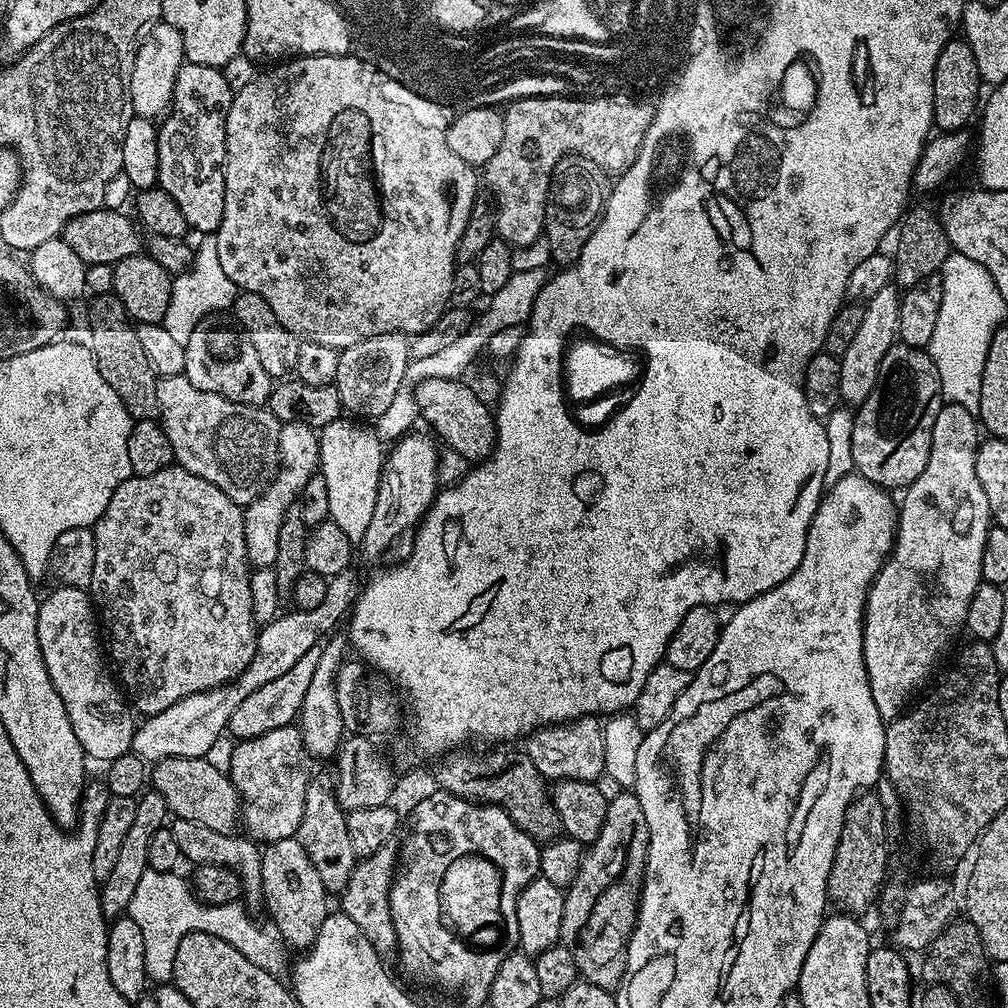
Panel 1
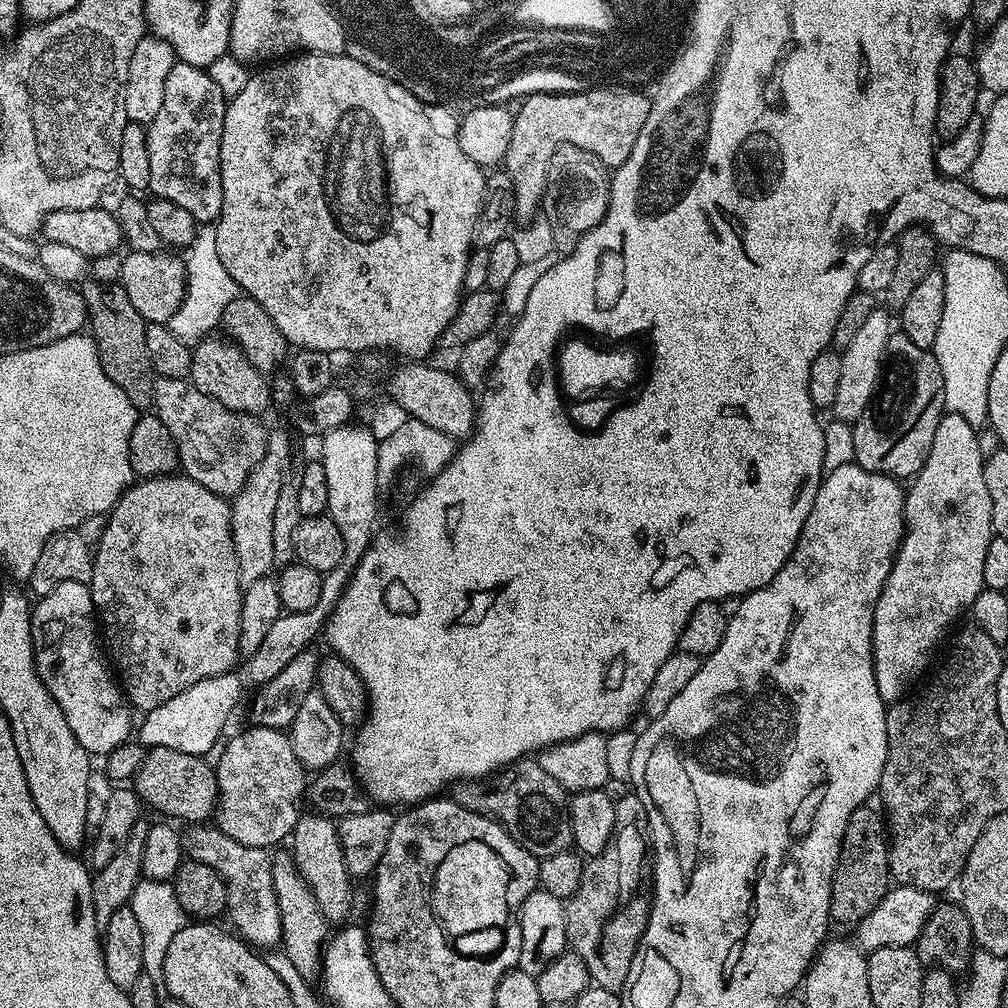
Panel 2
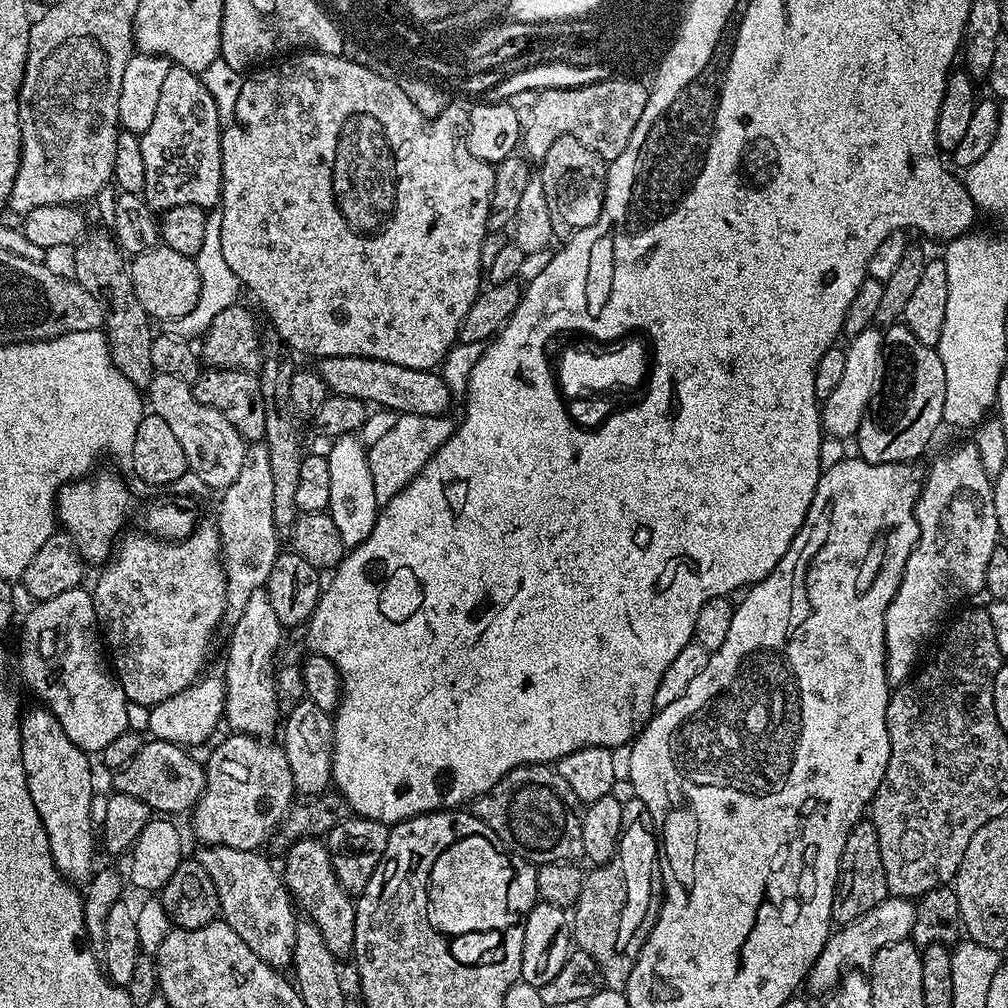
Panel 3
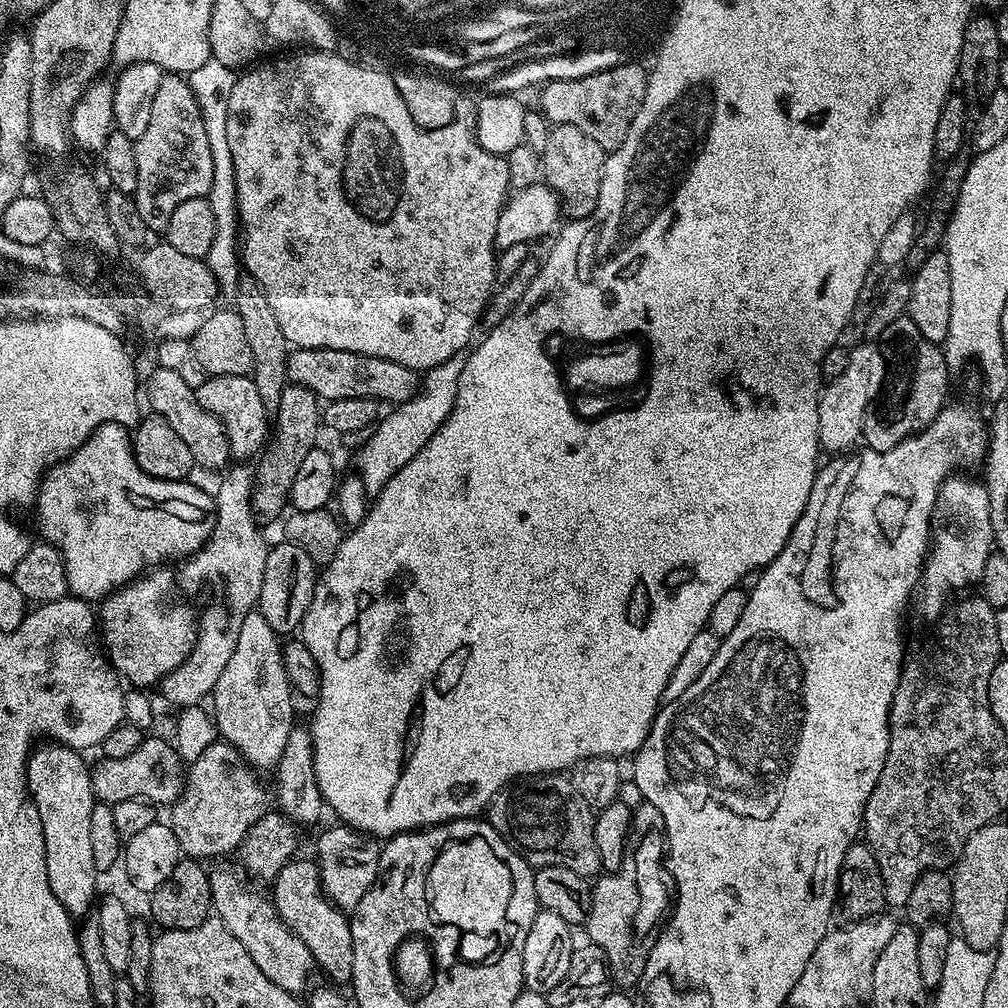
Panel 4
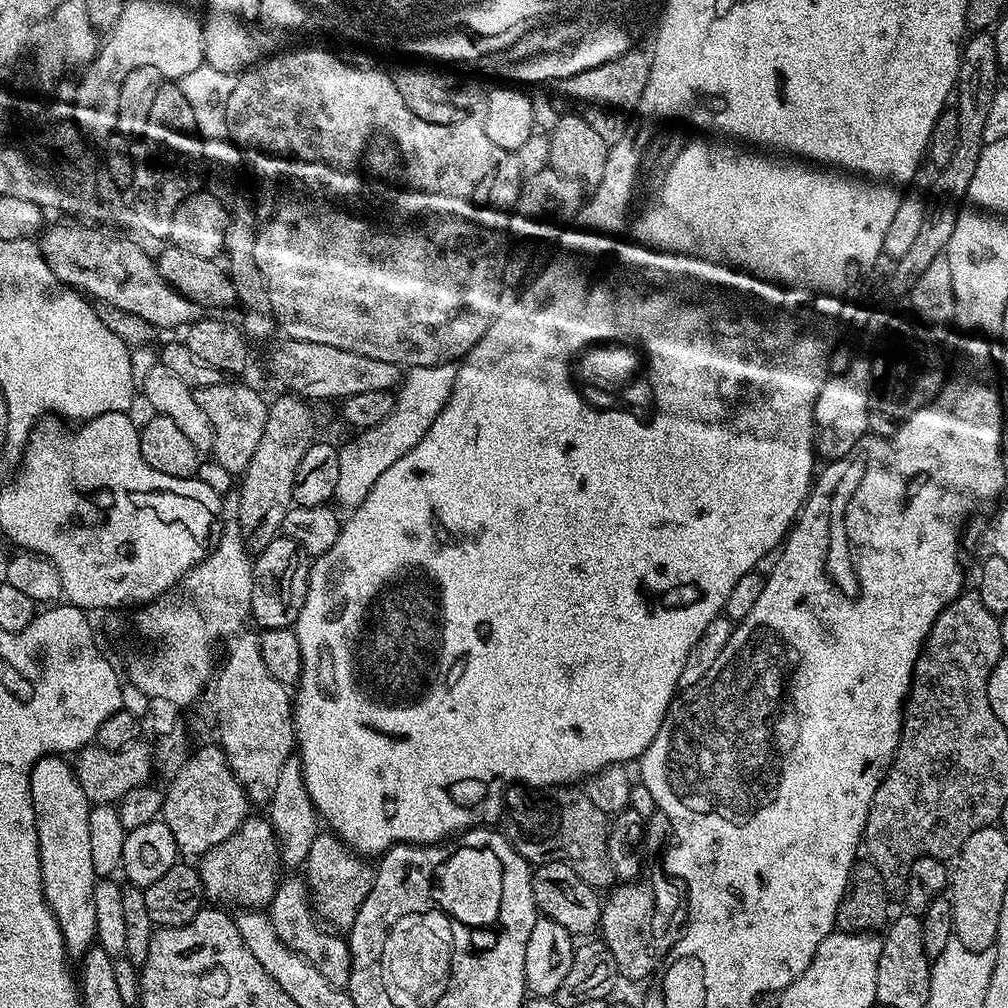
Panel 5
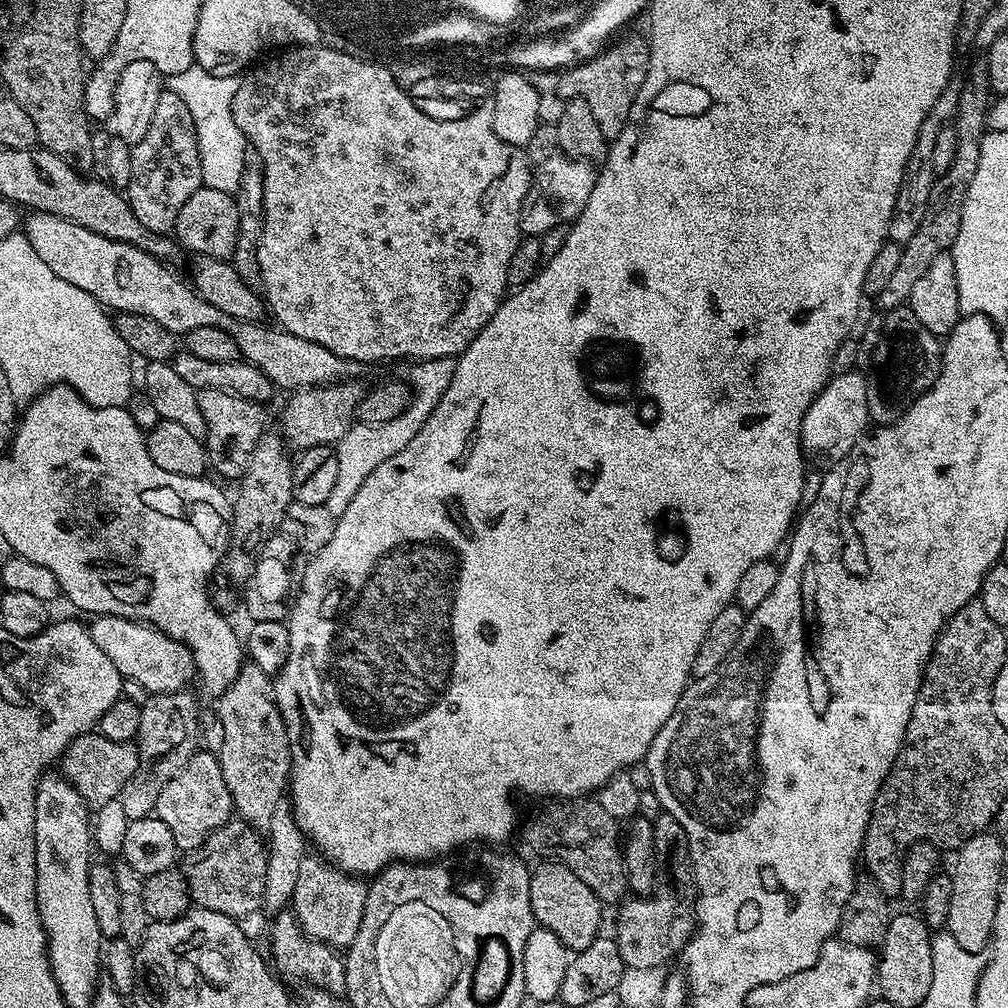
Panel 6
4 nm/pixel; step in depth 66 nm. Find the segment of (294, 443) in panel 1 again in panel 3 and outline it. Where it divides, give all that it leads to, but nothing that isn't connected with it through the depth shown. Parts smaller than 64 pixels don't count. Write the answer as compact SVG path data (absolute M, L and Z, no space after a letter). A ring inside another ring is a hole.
M256 442L249 447L238 476L228 488L223 489L221 496L224 497L220 500L220 513L214 517L214 523L220 532L220 555L226 578L223 623L231 626L238 622L246 606L246 598L250 598L254 590L267 585L270 566L274 566L278 555L278 533L274 526L274 478L268 449L263 443Z

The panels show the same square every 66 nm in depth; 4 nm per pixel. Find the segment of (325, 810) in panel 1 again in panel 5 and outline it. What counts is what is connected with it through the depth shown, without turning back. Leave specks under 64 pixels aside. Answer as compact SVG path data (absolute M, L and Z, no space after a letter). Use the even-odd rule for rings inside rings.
M288 874L288 877L285 875L277 883L274 898L266 909L274 926L274 934L278 934L278 938L282 938L282 942L290 946L290 950L306 958L306 962L310 962L310 966L314 966L314 970L318 970L322 978L333 982L347 982L352 973L352 955L347 939L321 923L312 910L307 883L299 875L292 875L296 874Z

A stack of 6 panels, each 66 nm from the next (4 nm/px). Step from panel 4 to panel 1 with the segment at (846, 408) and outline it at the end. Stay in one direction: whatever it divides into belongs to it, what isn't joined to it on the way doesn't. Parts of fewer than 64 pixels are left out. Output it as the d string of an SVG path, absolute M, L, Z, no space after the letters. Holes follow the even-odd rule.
M889 286L878 290L878 294L874 294L874 298L863 305L862 326L858 326L858 335L851 340L846 354L839 357L842 374L840 399L845 405L859 406L866 402L866 398L870 398L880 373L882 358L886 358L886 350L890 350L890 346L898 340L900 297L901 293L895 287Z

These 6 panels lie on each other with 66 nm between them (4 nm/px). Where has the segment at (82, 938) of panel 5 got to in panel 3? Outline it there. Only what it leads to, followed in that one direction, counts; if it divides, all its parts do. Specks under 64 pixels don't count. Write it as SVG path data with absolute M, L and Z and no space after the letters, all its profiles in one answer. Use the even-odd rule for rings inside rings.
M35 706L23 713L20 722L20 749L22 750L22 766L26 770L26 786L30 790L30 798L34 798L34 810L38 810L38 818L42 818L42 826L46 830L46 838L50 838L50 854L54 858L54 866L65 880L80 886L93 875L92 855L98 852L98 836L92 833L92 764L89 753L84 752L62 730L58 718L43 706Z

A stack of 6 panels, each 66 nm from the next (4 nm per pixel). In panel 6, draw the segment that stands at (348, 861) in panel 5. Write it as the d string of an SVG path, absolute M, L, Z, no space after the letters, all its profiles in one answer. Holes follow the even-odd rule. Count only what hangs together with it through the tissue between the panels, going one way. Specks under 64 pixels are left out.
M305 854L302 862L298 862L298 883L294 885L290 911L307 936L331 948L347 950L358 938L367 897L368 884L363 879L328 863L319 854Z

